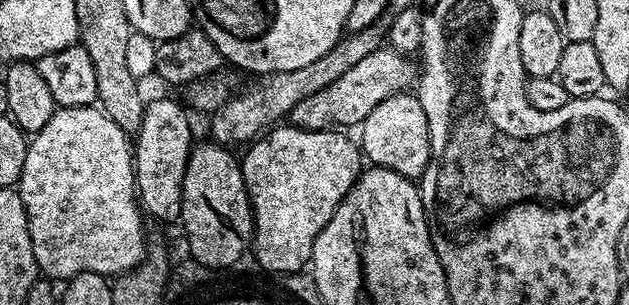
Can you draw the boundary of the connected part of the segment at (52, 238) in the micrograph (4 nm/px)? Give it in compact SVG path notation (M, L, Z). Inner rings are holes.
M80 105L74 109L58 108L51 115L49 122L39 132L32 134L28 146L29 150L23 159L19 192L23 199L23 207L27 211L33 254L37 260L38 270L49 279L58 279L57 277L68 279L77 276L79 273L99 273L102 275L113 273L112 275L120 275L134 269L147 252L147 240L145 241L145 225L141 222L143 210L137 195L135 149L131 144L130 134L123 132L119 127L119 123L112 121L106 113L101 112L100 108Z

